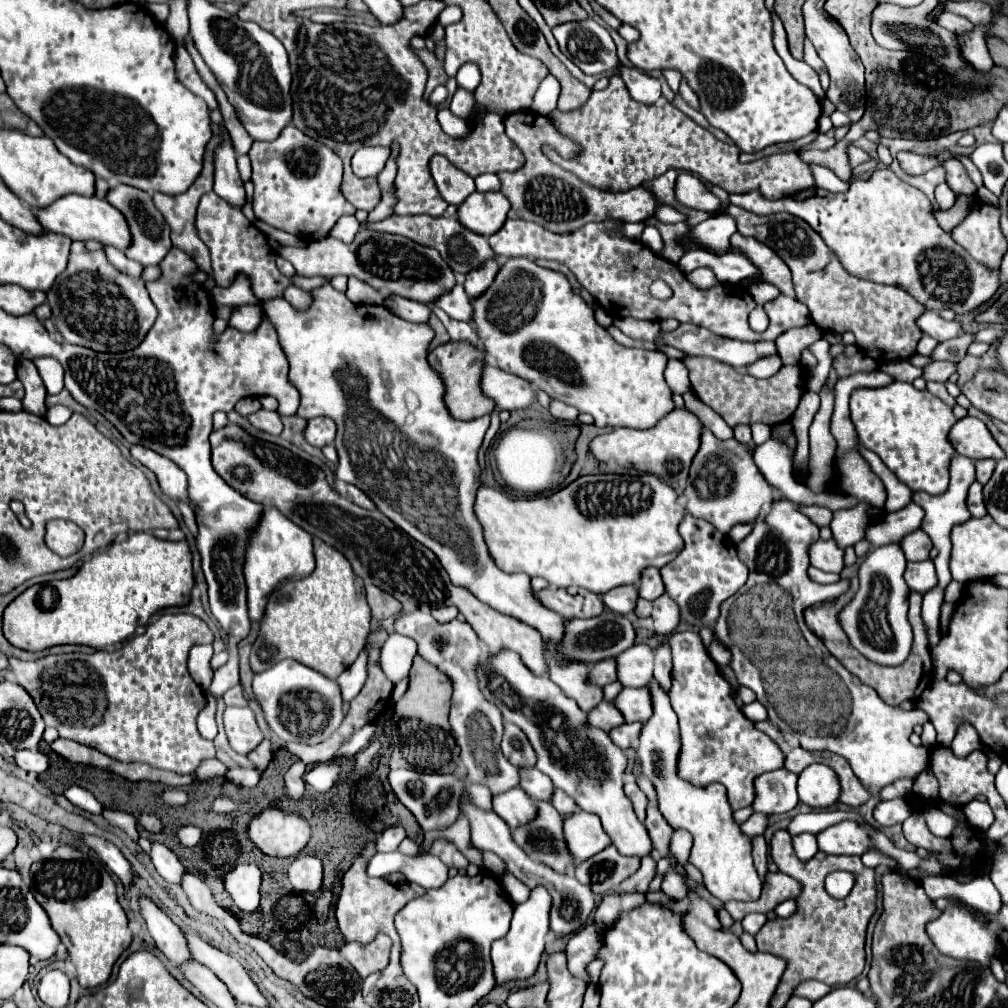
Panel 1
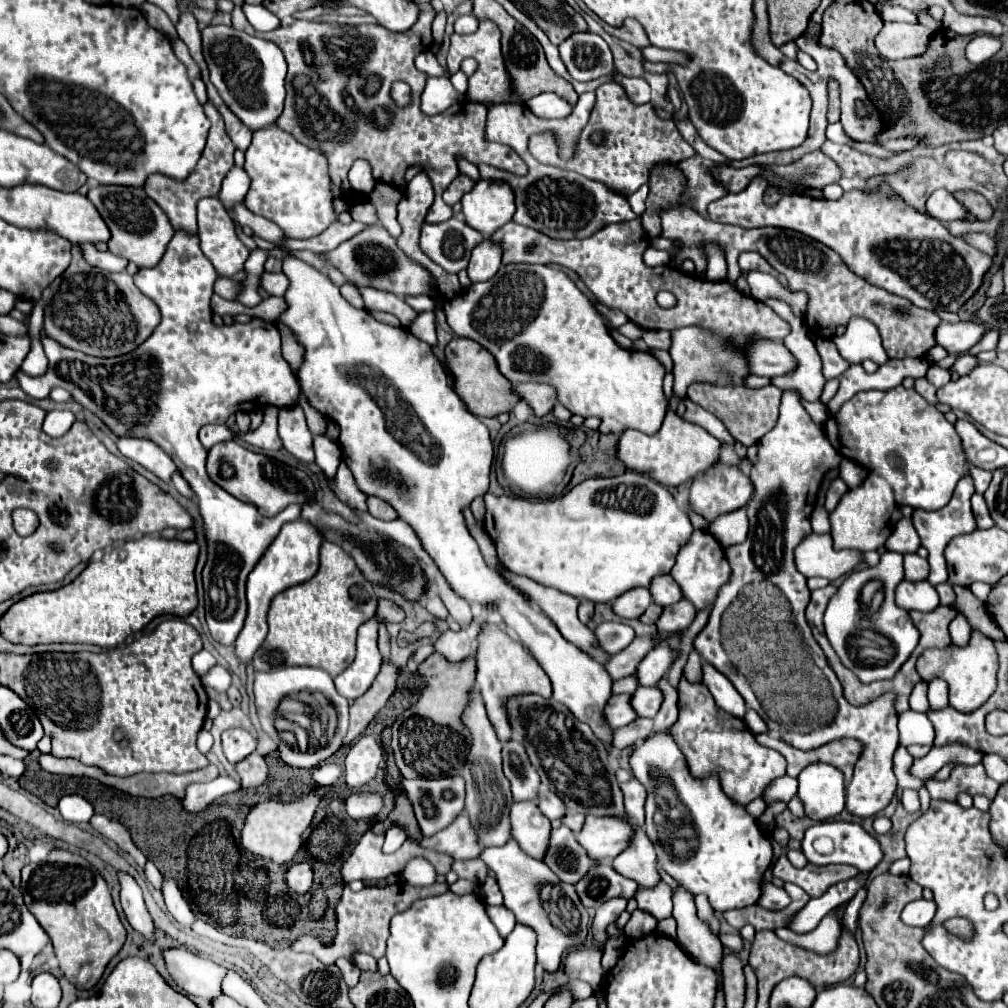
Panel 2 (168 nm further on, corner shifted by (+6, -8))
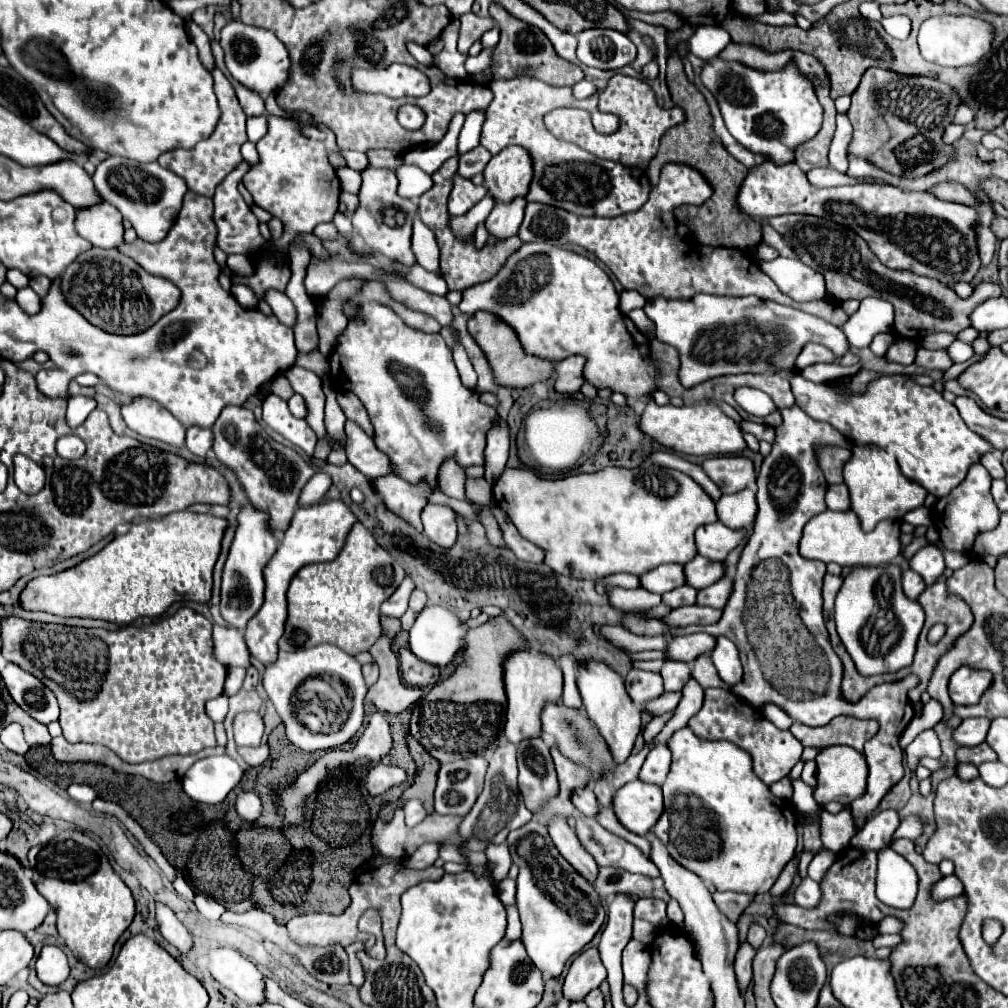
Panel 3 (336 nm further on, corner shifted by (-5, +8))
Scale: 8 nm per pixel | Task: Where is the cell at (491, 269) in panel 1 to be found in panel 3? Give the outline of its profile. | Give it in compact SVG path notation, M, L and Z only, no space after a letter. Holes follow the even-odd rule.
M517 198L511 200L509 204L495 204L487 218L487 230L489 234L497 236L499 240L505 240L513 234L517 234L521 222L523 222L523 210L525 210L527 200Z

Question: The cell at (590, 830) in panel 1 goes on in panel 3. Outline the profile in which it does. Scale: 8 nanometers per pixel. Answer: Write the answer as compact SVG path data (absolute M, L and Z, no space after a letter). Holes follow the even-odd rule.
M633 780L615 792L613 808L627 830L645 836L663 812L661 786Z

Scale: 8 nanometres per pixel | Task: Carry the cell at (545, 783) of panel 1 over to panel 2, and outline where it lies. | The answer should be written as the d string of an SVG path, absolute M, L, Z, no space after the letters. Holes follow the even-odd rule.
M540 792L538 794L538 808L542 810L544 816L548 816L550 820L562 818L566 808L562 804L562 800L558 796L554 796L554 792Z

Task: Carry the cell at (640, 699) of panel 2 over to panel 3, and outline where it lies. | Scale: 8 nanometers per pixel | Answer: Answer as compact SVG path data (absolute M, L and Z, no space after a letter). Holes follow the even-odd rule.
M667 660L663 664L661 676L665 680L665 690L677 692L681 690L689 680L691 680L691 666L687 662L677 662L677 660Z

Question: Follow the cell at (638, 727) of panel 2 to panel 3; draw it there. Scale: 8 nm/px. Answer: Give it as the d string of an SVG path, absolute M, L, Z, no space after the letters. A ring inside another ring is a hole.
M663 692L659 698L651 700L645 704L645 710L653 716L659 716L659 714L665 714L665 712L671 712L677 708L679 700L681 700L681 692Z

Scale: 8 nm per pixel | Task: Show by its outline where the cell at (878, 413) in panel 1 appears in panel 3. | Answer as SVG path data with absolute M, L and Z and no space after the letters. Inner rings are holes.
M801 374L789 378L795 404L815 420L829 422L849 442L875 444L895 454L901 472L919 482L929 494L943 498L963 482L971 464L995 448L971 432L957 408L947 402L933 386L919 386L909 376L881 376L871 382L865 394L843 396L825 384L805 380Z

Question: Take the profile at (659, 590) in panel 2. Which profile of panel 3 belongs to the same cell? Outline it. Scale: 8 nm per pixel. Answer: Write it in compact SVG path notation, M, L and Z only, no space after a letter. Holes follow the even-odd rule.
M695 556L691 562L685 564L685 576L687 584L693 588L707 588L709 584L715 584L719 578L727 574L725 562L713 564L713 560L705 560L703 556Z

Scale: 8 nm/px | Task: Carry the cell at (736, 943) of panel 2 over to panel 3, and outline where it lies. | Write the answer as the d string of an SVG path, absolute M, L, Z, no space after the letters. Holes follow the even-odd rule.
M751 926L747 940L749 940L749 944L751 944L755 950L759 950L761 944L763 944L763 940L765 940L765 928L763 928L763 926Z

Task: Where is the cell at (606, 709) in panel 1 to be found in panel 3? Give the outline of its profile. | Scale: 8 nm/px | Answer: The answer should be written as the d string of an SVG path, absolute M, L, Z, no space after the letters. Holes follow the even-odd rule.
M633 668L625 676L625 688L627 688L631 700L635 704L641 704L641 706L665 692L661 674L645 672L645 670L639 670L639 668Z

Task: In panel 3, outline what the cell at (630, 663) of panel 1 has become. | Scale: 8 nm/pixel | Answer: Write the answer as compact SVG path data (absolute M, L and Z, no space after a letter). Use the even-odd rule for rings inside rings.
M689 634L689 636L675 636L667 646L667 654L671 660L693 662L701 654L709 654L715 648L717 640L709 634Z

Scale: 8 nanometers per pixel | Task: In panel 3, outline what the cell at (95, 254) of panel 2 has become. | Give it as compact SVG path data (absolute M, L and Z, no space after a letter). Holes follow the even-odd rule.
M101 200L93 208L79 208L75 214L75 230L99 248L117 248L123 244L121 212L107 200Z

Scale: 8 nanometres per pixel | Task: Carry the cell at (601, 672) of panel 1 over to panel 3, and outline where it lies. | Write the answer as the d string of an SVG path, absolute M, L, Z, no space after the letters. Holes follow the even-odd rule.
M683 606L671 610L663 620L671 626L689 626L689 624L713 624L721 618L721 610L709 606Z

